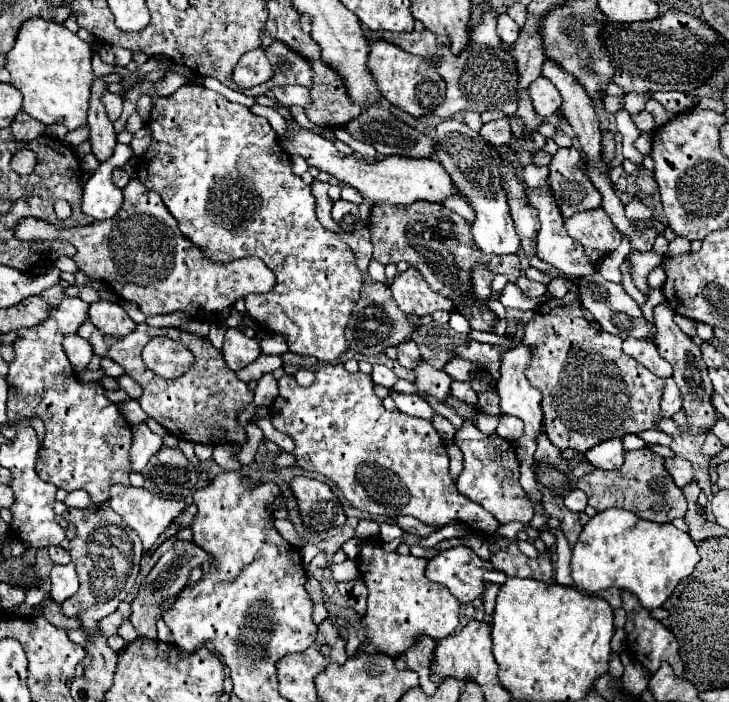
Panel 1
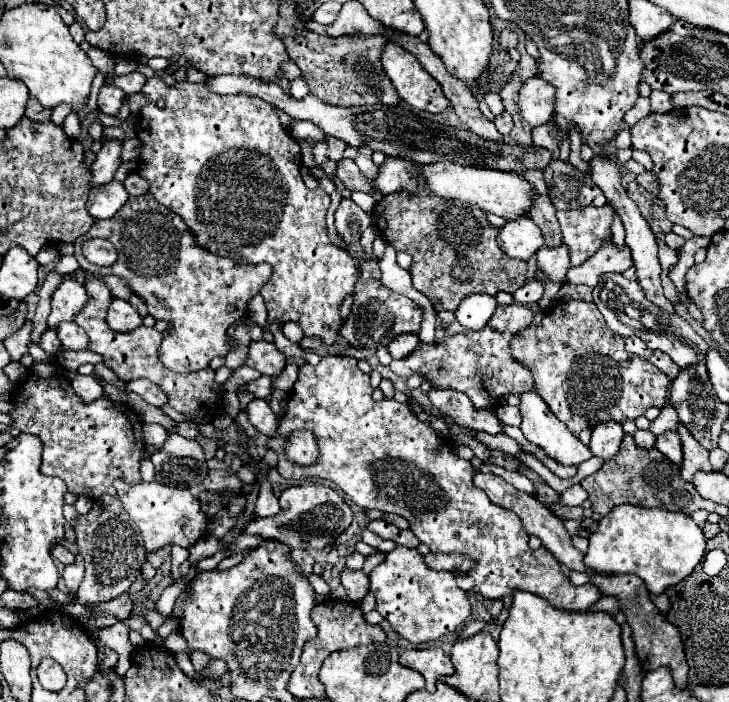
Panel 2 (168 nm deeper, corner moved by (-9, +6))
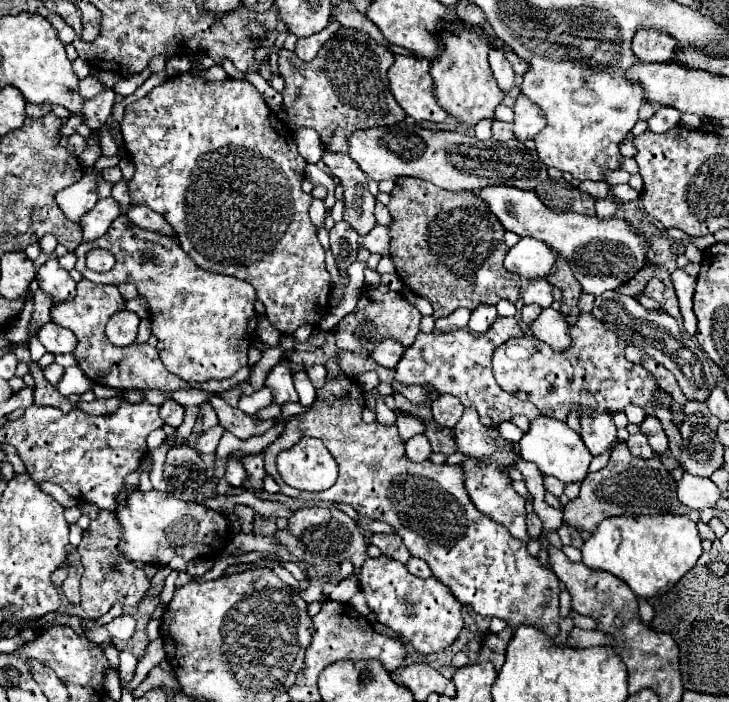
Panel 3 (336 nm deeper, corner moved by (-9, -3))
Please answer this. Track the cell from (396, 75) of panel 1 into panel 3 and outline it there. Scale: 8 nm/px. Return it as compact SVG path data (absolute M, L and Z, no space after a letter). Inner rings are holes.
M396 56L388 70L390 90L402 110L414 120L444 122L446 112L438 106L432 94L432 76L428 60L414 60L412 56Z

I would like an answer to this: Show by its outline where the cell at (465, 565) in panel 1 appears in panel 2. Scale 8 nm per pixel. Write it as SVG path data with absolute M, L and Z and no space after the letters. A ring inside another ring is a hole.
M428 553L424 557L424 563L436 571L452 571L452 567L468 571L468 567L472 567L472 563L468 563L468 559L460 559L460 555L440 555L440 553Z

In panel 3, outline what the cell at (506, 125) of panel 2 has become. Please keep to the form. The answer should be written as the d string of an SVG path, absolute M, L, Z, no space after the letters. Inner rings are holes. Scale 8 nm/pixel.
M492 120L492 138L498 140L498 142L504 142L504 140L514 138L512 124L508 124L508 122L500 122L500 120Z

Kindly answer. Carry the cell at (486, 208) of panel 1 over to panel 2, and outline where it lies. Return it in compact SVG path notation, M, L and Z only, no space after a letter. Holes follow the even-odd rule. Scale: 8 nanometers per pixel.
M514 219L506 221L498 229L498 247L516 259L528 261L544 245L542 231L532 223L532 219Z

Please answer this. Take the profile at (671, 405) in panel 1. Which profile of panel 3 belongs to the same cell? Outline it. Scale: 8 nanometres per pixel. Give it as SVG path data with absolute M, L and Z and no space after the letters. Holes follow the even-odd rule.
M642 432L630 436L628 442L626 442L626 446L628 446L630 454L636 456L636 458L644 458L644 460L646 460L646 458L652 458L652 448L650 448L650 444L648 444L648 438L646 438Z

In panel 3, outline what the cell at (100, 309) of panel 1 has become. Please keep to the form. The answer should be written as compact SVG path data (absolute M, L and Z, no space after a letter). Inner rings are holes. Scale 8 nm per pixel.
M130 310L116 312L106 324L106 336L114 346L130 346L136 340L140 318Z

